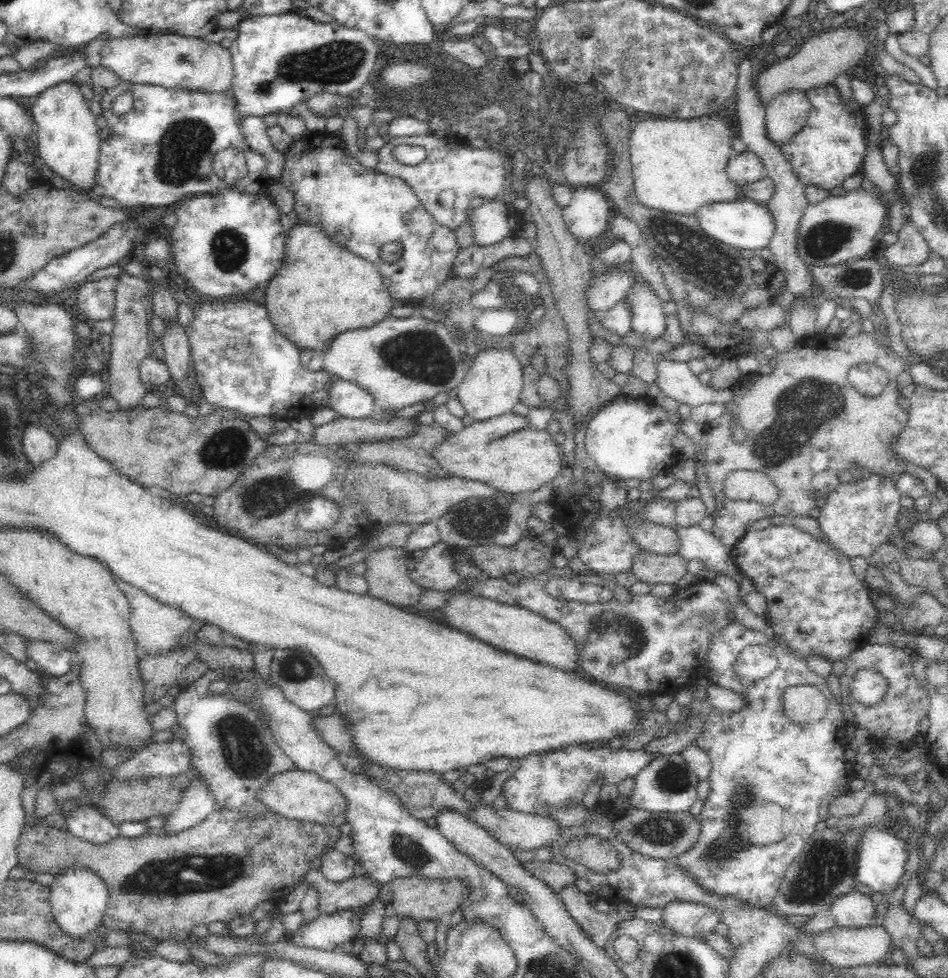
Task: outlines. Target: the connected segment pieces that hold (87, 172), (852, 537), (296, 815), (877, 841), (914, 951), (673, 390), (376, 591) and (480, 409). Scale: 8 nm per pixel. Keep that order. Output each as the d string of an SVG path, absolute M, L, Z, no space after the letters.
M62 82L52 88L46 88L30 110L30 116L36 122L38 152L52 172L58 172L62 178L72 180L74 184L92 188L96 184L96 168L100 156L100 130L96 118L90 112L90 100L84 98L78 84Z
M870 476L866 480L856 480L856 484L842 484L838 492L832 492L826 496L826 504L820 510L818 516L818 526L820 532L824 534L824 540L840 550L844 556L850 560L854 558L864 558L870 560L878 546L888 544L890 532L898 524L898 514L900 514L900 494L896 490L896 480L894 478L878 478Z
M290 770L274 776L260 792L258 798L266 804L270 812L276 812L288 820L298 822L314 822L314 824L326 824L340 830L348 820L348 800L346 796L328 780L322 780L316 772L304 772L304 770Z
M866 826L856 850L856 870L854 882L870 888L874 894L890 894L896 890L906 866L906 842L896 838L896 832L890 832L882 826Z
M888 902L884 912L884 928L892 936L892 946L902 948L908 962L920 958L918 940L922 938L922 928L916 924L914 914L910 914L902 902Z
M660 360L656 362L658 368L658 386L666 394L666 398L672 398L674 402L694 410L700 406L710 404L726 404L732 400L734 392L728 390L714 390L712 386L706 386L694 376L686 362L676 360Z
M382 548L366 558L366 582L368 594L380 598L392 606L414 606L426 592L424 586L410 578L406 548Z
M484 348L482 354L472 362L472 368L466 372L464 382L458 386L458 402L462 404L466 416L474 422L494 420L506 414L514 414L516 404L520 404L524 386L524 368L518 358L508 348Z

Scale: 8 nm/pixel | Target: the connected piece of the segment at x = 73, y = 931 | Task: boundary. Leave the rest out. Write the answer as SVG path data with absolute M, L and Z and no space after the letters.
M66 868L60 872L60 876L54 880L52 886L52 896L50 896L50 906L52 906L52 918L54 924L60 926L60 930L70 936L70 940L82 942L98 930L104 924L104 918L108 914L108 904L110 904L110 892L106 884L94 876L92 870L84 868Z

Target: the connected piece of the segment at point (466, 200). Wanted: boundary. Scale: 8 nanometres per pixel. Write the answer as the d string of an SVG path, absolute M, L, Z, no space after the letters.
M456 134L448 138L434 138L430 136L416 136L414 144L420 144L426 148L428 156L422 164L416 166L402 166L396 160L392 160L394 144L386 142L378 150L378 172L382 174L394 174L408 182L414 190L414 194L420 198L420 202L426 206L426 212L434 218L434 222L450 228L456 232L460 226L470 222L472 206L470 202L474 198L482 198L484 202L492 200L506 200L512 202L518 192L512 186L512 176L508 174L508 158L496 150L474 150L468 144L462 144Z

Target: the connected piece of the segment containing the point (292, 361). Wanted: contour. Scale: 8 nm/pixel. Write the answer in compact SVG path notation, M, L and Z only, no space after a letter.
M200 300L194 304L194 322L184 328L190 338L190 360L192 360L192 378L200 378L204 386L204 396L216 408L216 412L238 412L240 416L252 418L274 418L284 420L286 412L302 408L306 402L312 402L312 396L320 390L328 390L336 376L326 370L312 372L302 366L300 348L292 344L270 320L268 308L256 302L240 300Z

